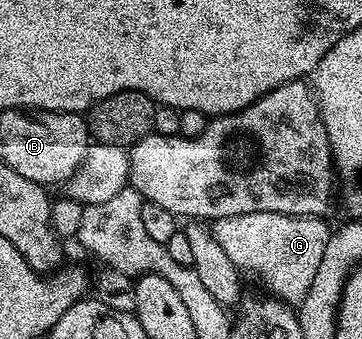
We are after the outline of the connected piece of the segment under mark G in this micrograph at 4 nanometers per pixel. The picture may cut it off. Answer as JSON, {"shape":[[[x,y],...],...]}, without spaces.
{"shape":[[[249,212],[212,222],[212,233],[235,267],[261,279],[272,296],[290,305],[304,299],[320,266],[331,227],[324,218]]]}

